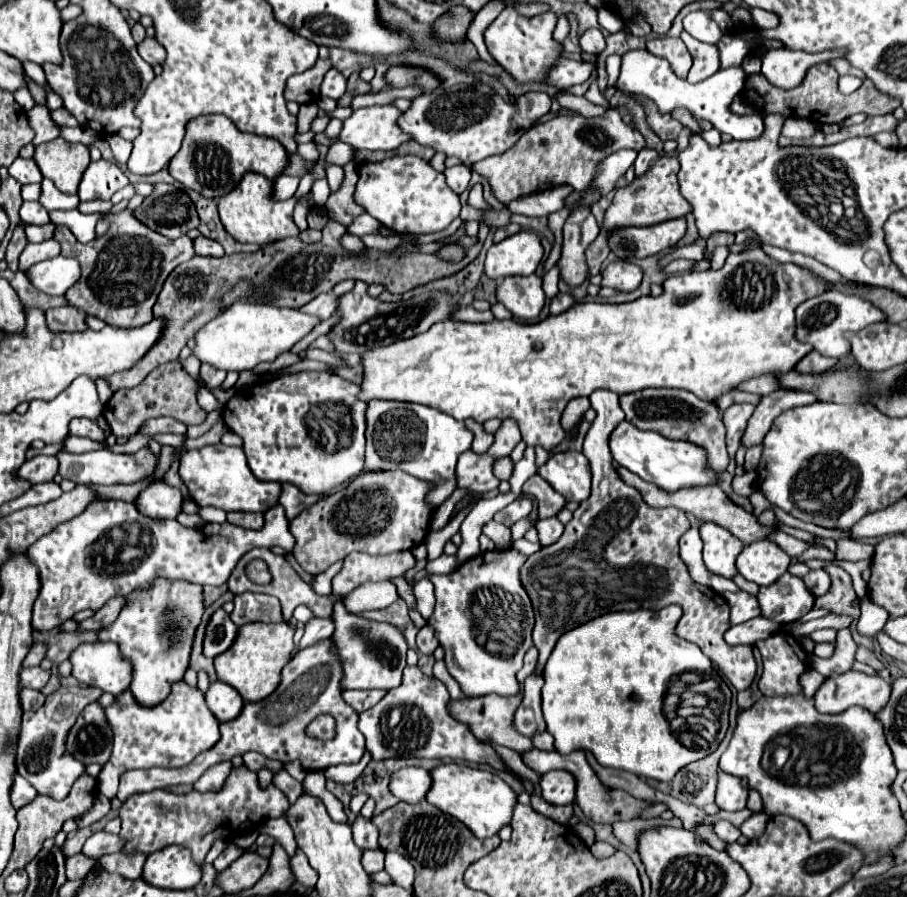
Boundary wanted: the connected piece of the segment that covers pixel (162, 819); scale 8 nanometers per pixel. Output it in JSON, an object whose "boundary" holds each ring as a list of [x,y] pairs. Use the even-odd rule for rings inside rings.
{"boundary":[[[243,765],[231,771],[219,793],[191,791],[189,795],[173,795],[165,789],[157,789],[151,793],[131,795],[121,805],[123,825],[119,835],[127,841],[123,853],[141,851],[149,855],[153,851],[163,849],[165,845],[175,843],[191,849],[193,859],[197,863],[203,863],[215,839],[233,841],[239,833],[257,827],[265,819],[283,817],[287,809],[289,809],[287,797],[275,785],[261,789],[257,783],[257,775]]]}

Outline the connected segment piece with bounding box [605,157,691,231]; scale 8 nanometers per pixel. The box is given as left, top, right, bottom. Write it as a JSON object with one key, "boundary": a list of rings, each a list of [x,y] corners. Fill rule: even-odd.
{"boundary":[[[661,157],[645,175],[635,177],[633,183],[617,189],[613,203],[605,213],[607,231],[617,227],[629,227],[629,225],[647,227],[647,225],[663,223],[669,219],[685,217],[687,213],[691,213],[691,203],[687,203],[687,199],[683,199],[679,191],[677,173],[679,173],[677,157]]]}

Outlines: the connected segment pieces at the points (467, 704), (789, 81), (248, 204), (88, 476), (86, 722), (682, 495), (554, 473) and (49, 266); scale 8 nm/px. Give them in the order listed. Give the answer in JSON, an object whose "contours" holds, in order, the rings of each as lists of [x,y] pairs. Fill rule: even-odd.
{"contours":[[[[501,695],[463,697],[463,699],[451,699],[449,701],[449,711],[451,711],[451,717],[465,723],[479,741],[493,741],[497,745],[509,747],[517,753],[523,753],[523,751],[531,749],[533,743],[531,743],[529,737],[521,735],[513,727],[513,717],[515,717],[515,711],[517,711],[519,703],[521,703],[521,695],[513,695],[513,697],[501,697]]],[[[773,49],[773,51],[767,51],[763,55],[761,73],[775,87],[793,89],[803,81],[807,69],[813,63],[843,58],[846,53],[846,49],[823,51],[823,53],[805,53],[805,51],[793,51],[793,49]]],[[[249,171],[247,175],[243,175],[239,187],[219,197],[217,203],[219,203],[219,215],[225,229],[229,231],[229,235],[233,235],[241,243],[267,245],[279,239],[299,235],[299,229],[293,223],[293,209],[297,199],[291,197],[287,201],[273,201],[273,181],[263,175],[255,175]]],[[[141,449],[135,455],[119,455],[113,451],[87,451],[87,453],[57,453],[59,461],[59,475],[63,479],[69,479],[73,483],[85,483],[85,485],[115,485],[115,483],[135,483],[147,475],[153,473],[157,459],[151,453],[151,449]]],[[[91,703],[83,709],[69,733],[67,751],[85,765],[107,763],[111,757],[111,725],[103,717],[99,703]]],[[[617,467],[617,471],[619,471],[619,477],[627,485],[635,487],[643,495],[647,505],[651,505],[651,507],[677,507],[677,509],[681,509],[685,513],[693,513],[701,521],[717,523],[717,525],[725,527],[727,531],[731,531],[739,541],[743,541],[743,545],[755,543],[755,541],[763,539],[765,535],[769,535],[773,531],[769,527],[759,525],[757,517],[753,513],[747,513],[741,507],[737,507],[735,503],[731,503],[729,497],[719,487],[691,487],[691,491],[675,491],[675,495],[671,495],[667,491],[659,491],[659,487],[655,487],[653,483],[643,483],[641,479],[635,479],[635,475],[631,475],[631,471],[623,471],[623,467]]],[[[579,451],[551,453],[547,463],[543,463],[537,473],[567,501],[583,501],[591,491],[591,469],[589,461]]],[[[59,255],[55,259],[35,263],[27,271],[27,275],[37,289],[41,289],[49,295],[65,295],[67,289],[71,289],[73,283],[79,281],[81,267],[79,267],[77,259]]]]}

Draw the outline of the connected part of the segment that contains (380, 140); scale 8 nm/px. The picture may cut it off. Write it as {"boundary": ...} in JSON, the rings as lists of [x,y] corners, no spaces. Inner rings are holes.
{"boundary":[[[395,105],[361,107],[347,121],[341,131],[341,141],[365,151],[395,151],[399,145],[411,141],[397,125],[401,109]]]}

